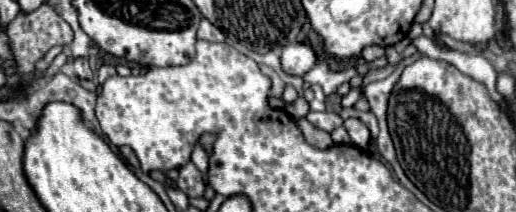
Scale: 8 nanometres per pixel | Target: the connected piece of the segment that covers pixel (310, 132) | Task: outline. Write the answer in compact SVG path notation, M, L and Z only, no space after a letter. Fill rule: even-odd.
M299 118L299 120L297 120L297 126L301 128L301 132L305 134L305 140L307 140L311 146L317 146L317 148L325 150L325 148L329 148L329 146L333 144L331 136L329 136L327 132L323 132L323 130L315 128L307 118Z

